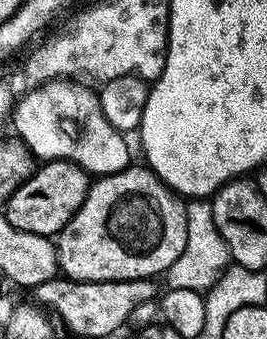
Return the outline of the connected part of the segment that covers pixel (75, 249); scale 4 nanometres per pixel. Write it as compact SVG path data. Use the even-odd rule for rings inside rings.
M130 166L110 176L94 179L83 206L79 206L71 222L57 233L57 263L68 279L83 282L148 280L160 277L173 265L175 258L183 254L187 246L186 205L149 167L140 167Z

